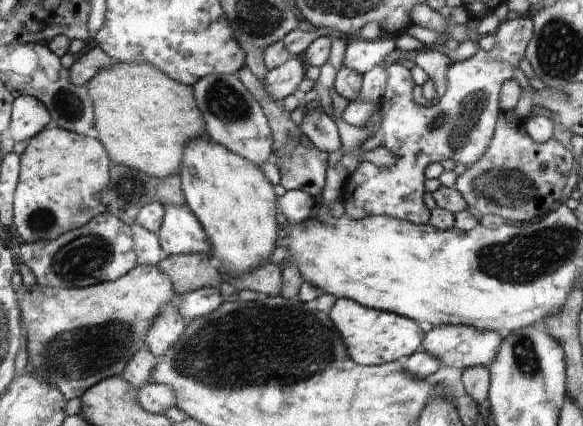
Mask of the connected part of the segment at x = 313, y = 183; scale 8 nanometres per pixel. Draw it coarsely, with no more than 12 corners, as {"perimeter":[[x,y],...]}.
{"perimeter":[[246,65],[236,75],[260,102],[275,131],[287,191],[317,198],[325,185],[327,152],[304,146],[296,117],[267,93]]}

